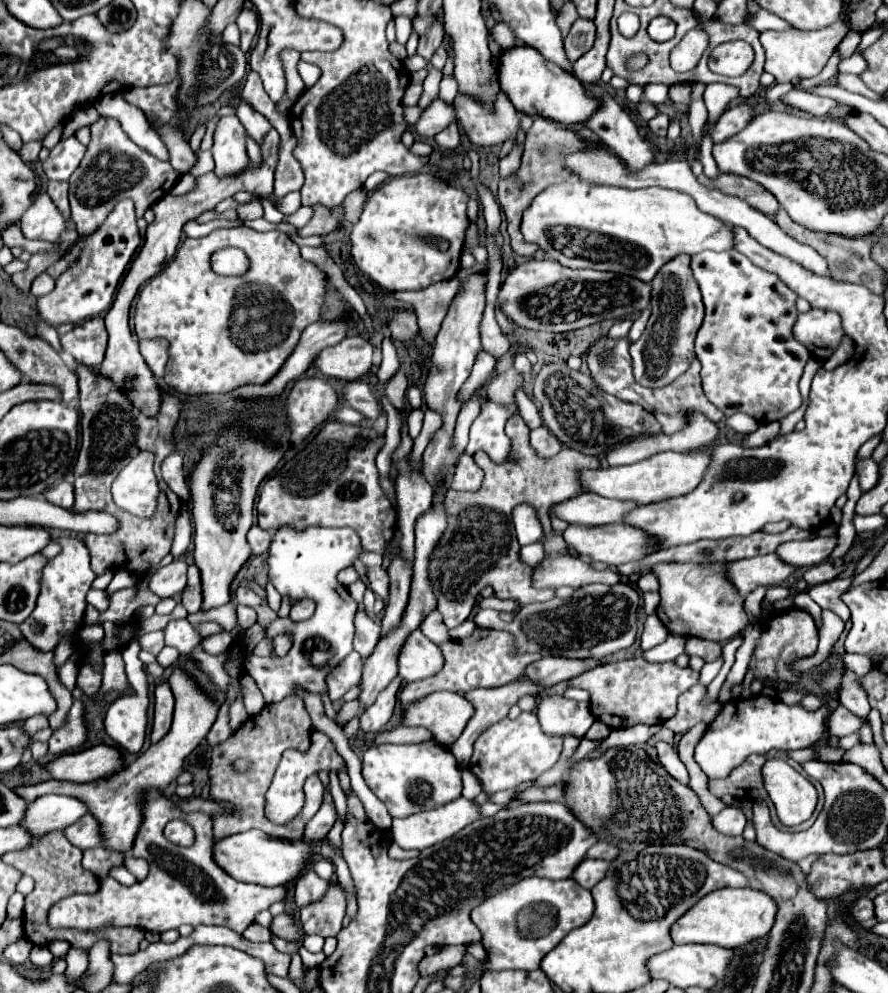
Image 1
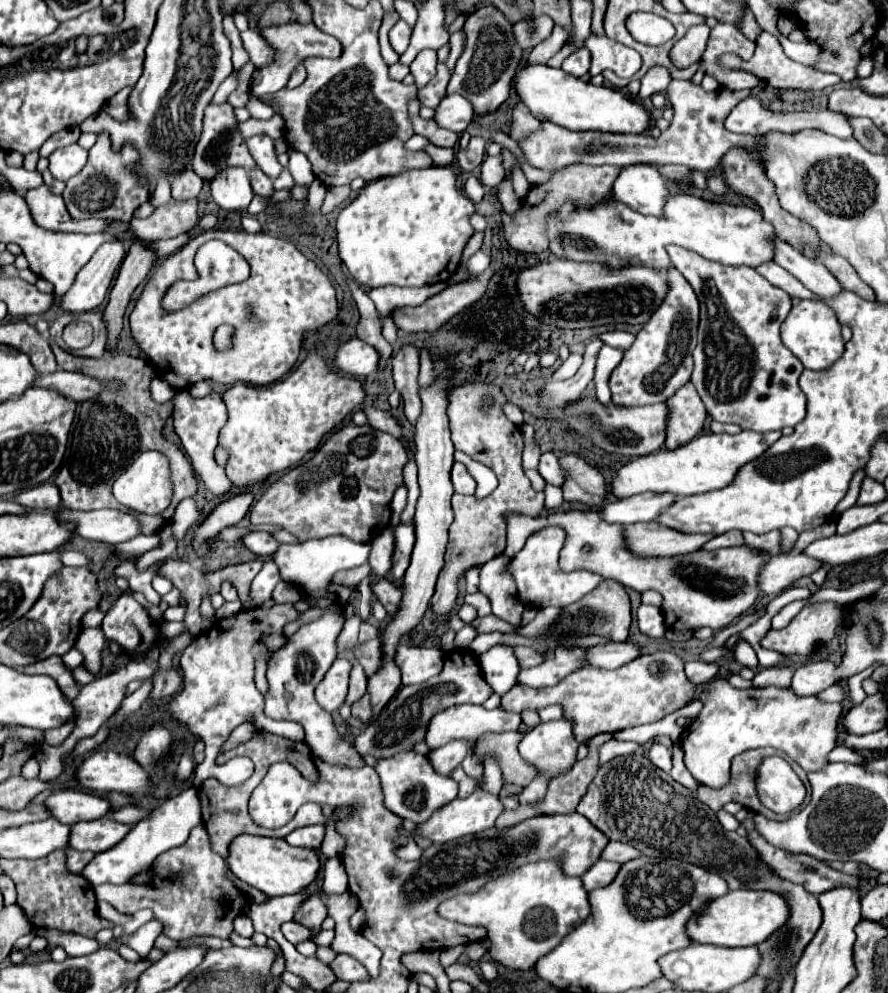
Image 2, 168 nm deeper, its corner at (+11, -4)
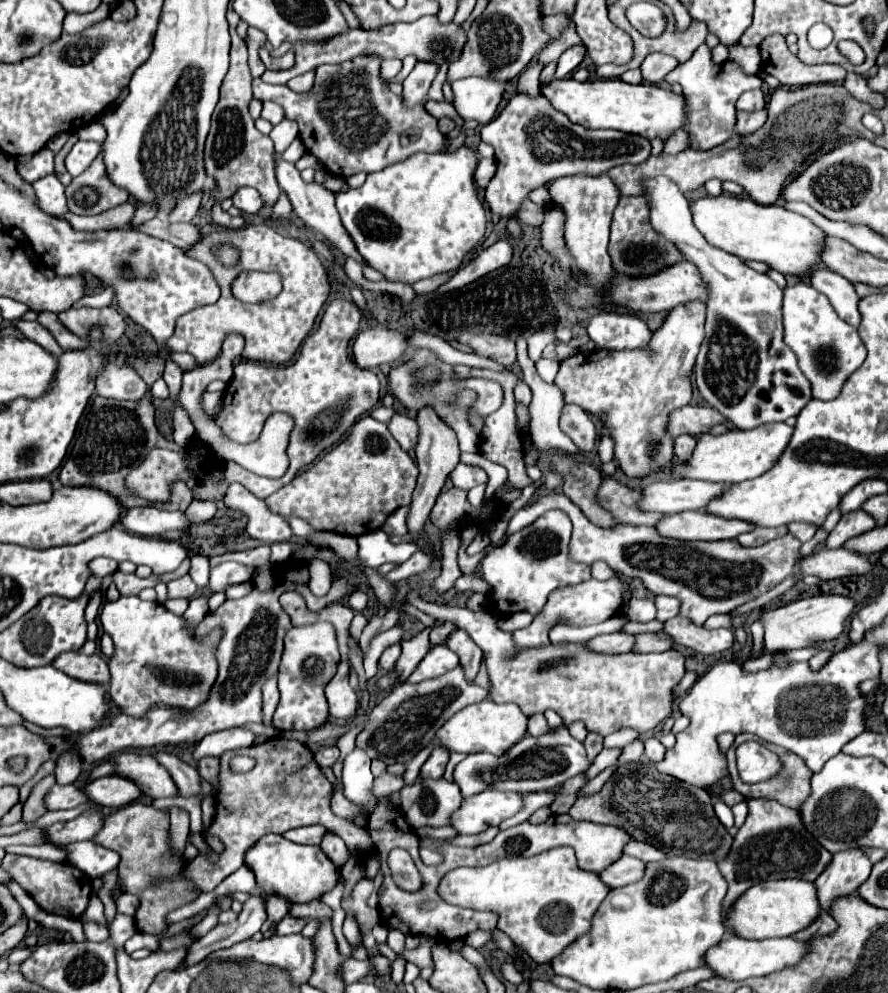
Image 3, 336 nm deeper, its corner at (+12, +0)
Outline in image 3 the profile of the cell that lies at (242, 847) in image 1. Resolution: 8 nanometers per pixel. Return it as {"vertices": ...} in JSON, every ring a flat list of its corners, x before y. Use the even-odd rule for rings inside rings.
{"vertices":[[282,835,262,837,246,853,246,865,254,871,258,887,262,887,270,895,286,897,290,903,308,903,320,899,324,893,332,891,340,879,336,865,326,857,320,847,298,845,286,841]]}

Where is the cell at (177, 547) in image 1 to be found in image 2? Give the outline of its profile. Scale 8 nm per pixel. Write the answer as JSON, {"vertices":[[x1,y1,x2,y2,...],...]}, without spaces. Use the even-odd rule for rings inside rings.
{"vertices":[[123,561,123,563,119,563,117,567,119,567,119,571,125,569,125,575,121,575,121,577,125,577,125,579,129,581,129,587,131,587,133,591,141,593,151,605,159,605,161,599,159,599,159,595,153,591,151,581,153,581,153,577,157,575,157,569,159,569,161,565,163,565,163,561,151,565,147,571,137,571,131,561]]}

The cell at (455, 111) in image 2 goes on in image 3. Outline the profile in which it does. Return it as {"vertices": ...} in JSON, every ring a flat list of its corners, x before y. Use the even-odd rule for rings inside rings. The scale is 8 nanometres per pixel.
{"vertices":[[466,77,454,81,454,107,462,119,476,119,486,125,494,119,506,83,492,77]]}

